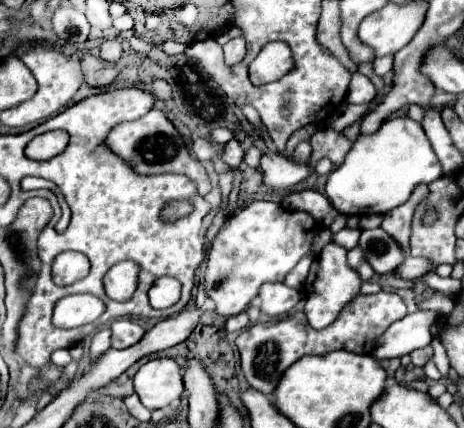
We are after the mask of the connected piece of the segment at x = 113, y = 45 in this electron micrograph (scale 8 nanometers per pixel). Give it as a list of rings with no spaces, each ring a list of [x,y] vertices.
[[[107,39],[100,47],[100,57],[109,63],[117,62],[122,56],[121,44],[115,39]]]

